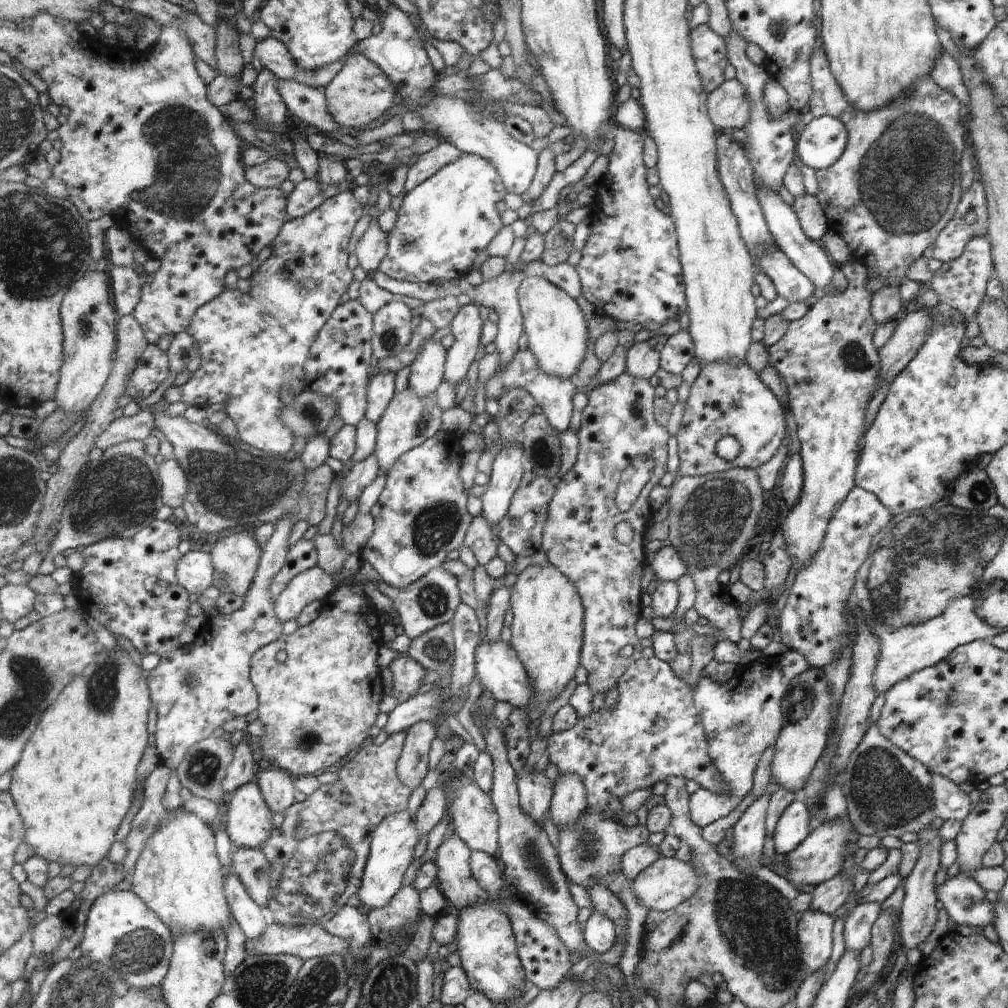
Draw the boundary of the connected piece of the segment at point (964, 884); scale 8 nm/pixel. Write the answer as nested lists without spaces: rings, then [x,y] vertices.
[[[959,872],[935,886],[936,896],[954,924],[965,924],[979,931],[983,926],[993,925],[993,904],[984,898],[985,890],[968,875]]]

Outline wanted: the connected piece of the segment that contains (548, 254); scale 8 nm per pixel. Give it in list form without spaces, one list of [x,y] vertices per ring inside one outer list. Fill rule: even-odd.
[[[559,221],[545,234],[546,250],[543,261],[546,264],[557,267],[567,263],[574,254],[574,242],[576,242],[577,224],[568,221]]]

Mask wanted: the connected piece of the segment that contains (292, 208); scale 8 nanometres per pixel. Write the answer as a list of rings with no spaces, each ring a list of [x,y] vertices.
[[[306,178],[297,184],[296,190],[289,196],[287,206],[290,220],[306,216],[326,202],[320,183],[319,179]]]

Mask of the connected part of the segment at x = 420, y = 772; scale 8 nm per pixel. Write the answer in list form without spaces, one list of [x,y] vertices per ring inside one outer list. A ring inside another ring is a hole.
[[[422,721],[409,729],[401,762],[399,775],[404,784],[413,790],[420,788],[430,772],[430,750],[432,742],[439,737],[439,726]]]

